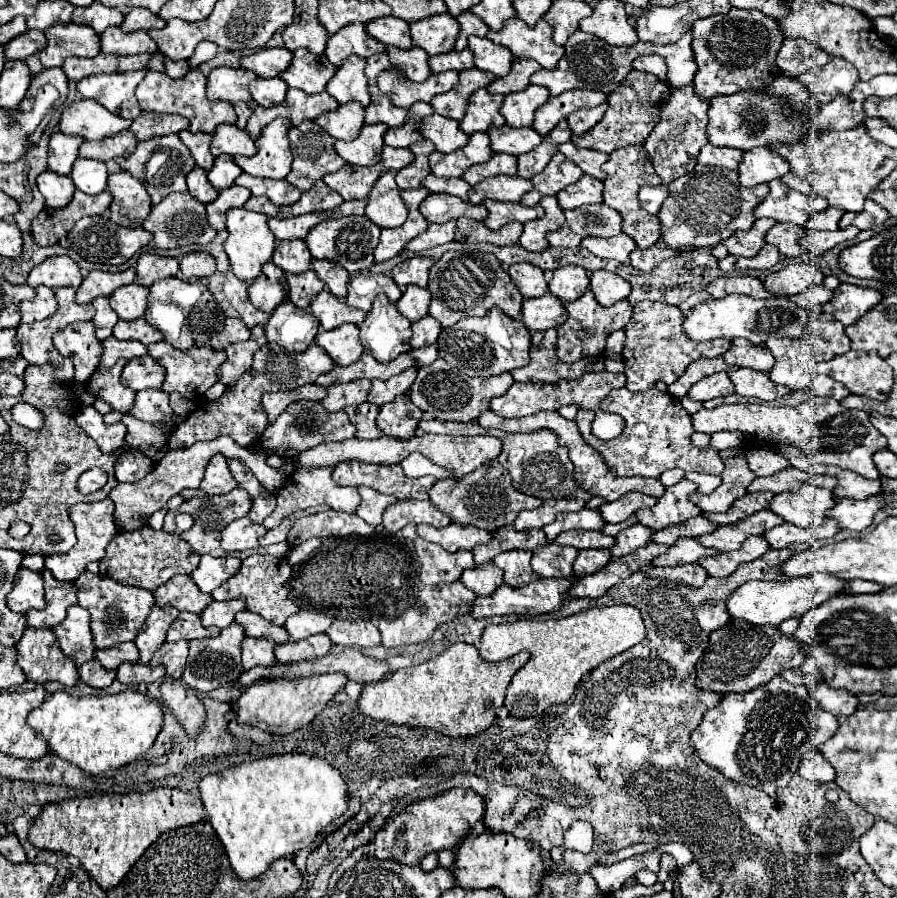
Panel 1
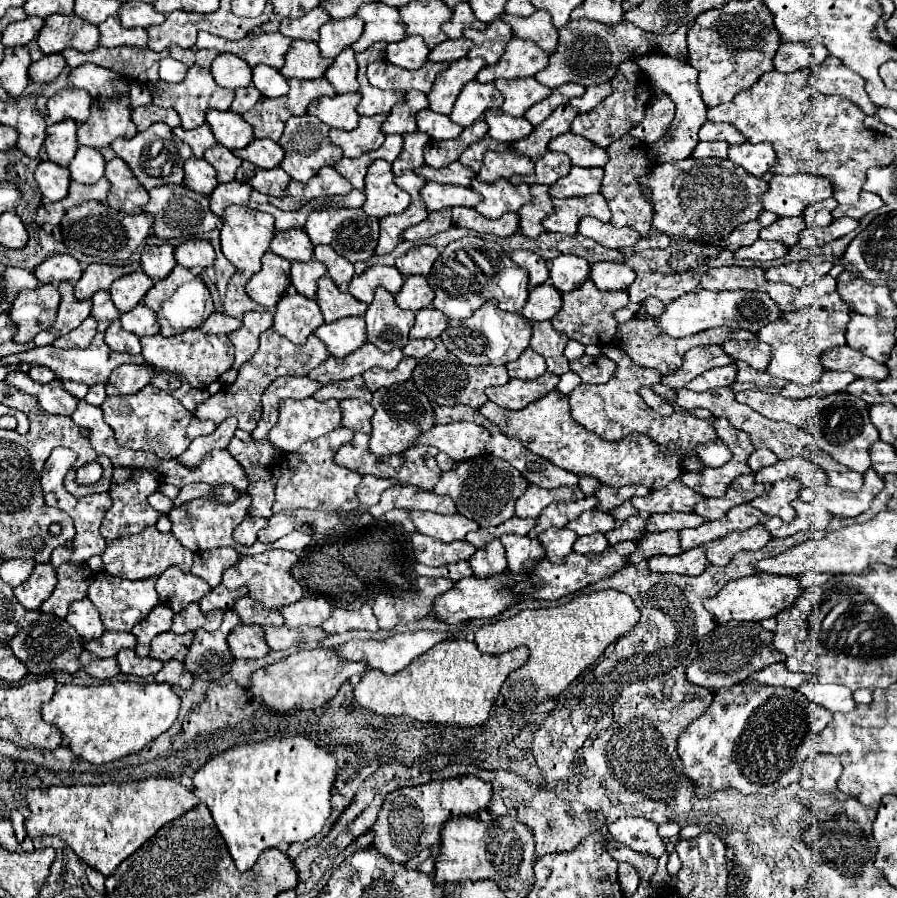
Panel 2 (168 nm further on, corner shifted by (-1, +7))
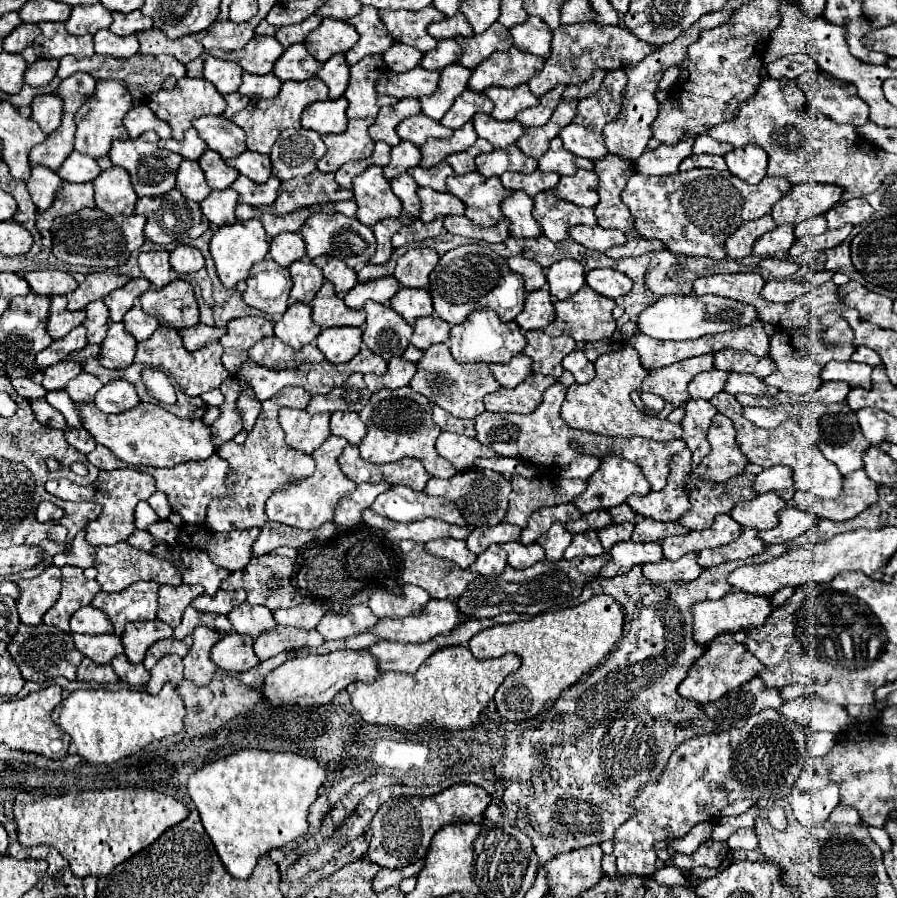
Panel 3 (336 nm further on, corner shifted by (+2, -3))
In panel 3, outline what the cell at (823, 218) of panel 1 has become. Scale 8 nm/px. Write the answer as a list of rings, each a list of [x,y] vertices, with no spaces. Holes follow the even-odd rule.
[[[820,215],[820,217],[814,217],[814,219],[806,219],[802,223],[798,223],[794,227],[794,237],[800,239],[804,235],[820,235],[826,231],[826,217]]]

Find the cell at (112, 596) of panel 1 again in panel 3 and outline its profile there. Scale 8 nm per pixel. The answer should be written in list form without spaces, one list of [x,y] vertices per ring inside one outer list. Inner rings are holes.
[[[134,583],[120,593],[98,593],[92,607],[102,609],[112,621],[116,635],[124,633],[126,622],[152,621],[158,609],[158,585]]]

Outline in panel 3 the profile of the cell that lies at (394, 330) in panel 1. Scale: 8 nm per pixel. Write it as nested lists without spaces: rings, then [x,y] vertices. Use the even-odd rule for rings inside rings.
[[[368,301],[364,305],[366,311],[366,327],[364,327],[364,343],[366,347],[384,357],[386,361],[392,357],[400,357],[412,337],[412,327],[394,313],[388,305]]]

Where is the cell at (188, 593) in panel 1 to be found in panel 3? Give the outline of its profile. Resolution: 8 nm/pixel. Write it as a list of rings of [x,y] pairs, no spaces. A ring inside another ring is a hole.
[[[180,585],[180,587],[160,587],[160,605],[158,605],[158,619],[168,623],[170,627],[178,627],[182,621],[184,609],[190,601],[204,593],[200,585]]]

